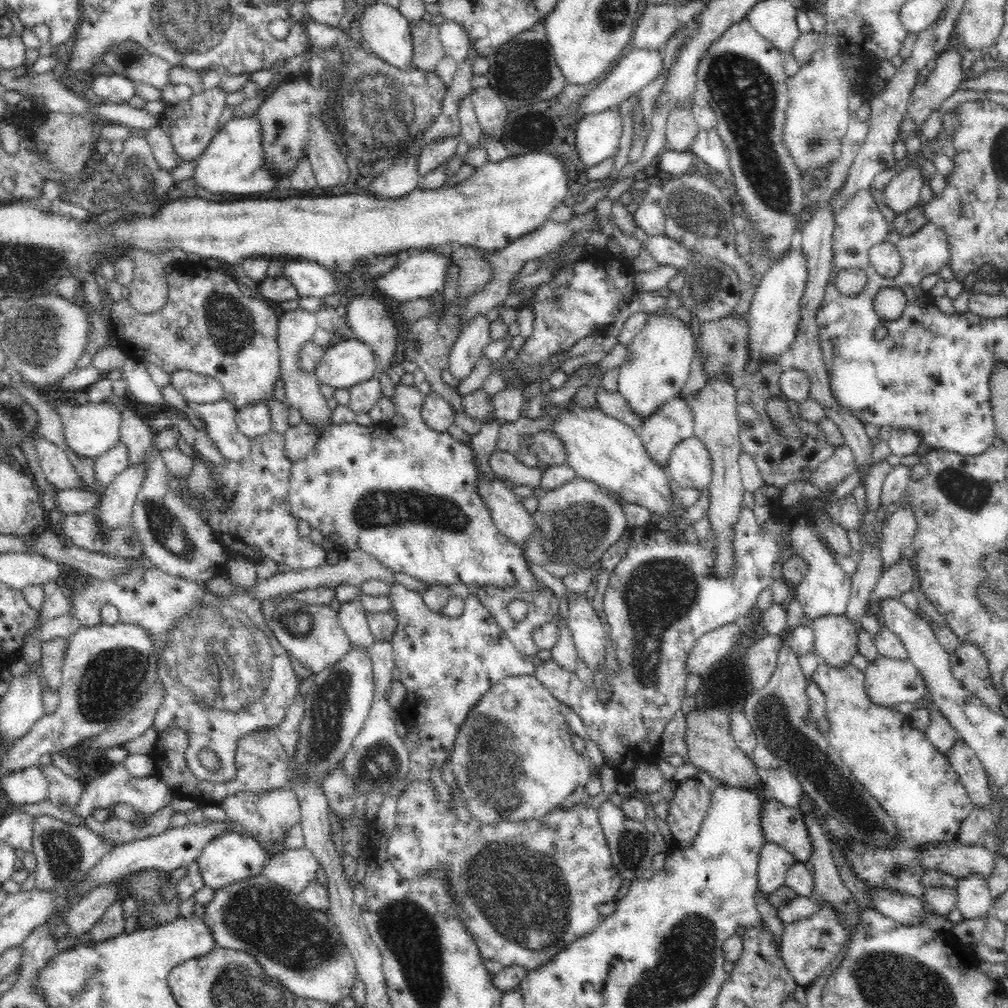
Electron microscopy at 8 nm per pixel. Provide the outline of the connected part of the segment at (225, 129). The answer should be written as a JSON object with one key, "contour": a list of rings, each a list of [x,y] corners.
{"contour":[[[248,116],[232,117],[212,137],[210,144],[204,149],[198,161],[192,179],[212,194],[254,194],[274,190],[280,176],[271,172],[271,164],[264,158],[261,147],[260,122]]]}

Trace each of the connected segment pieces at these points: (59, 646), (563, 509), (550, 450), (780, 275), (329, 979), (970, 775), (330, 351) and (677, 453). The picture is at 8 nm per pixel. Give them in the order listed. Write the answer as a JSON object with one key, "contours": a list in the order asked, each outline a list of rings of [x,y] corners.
{"contours":[[[[64,637],[42,641],[40,665],[43,679],[53,691],[58,691],[61,686],[64,652],[66,652],[66,639]]],[[[574,478],[563,486],[546,491],[546,494],[539,498],[538,510],[535,514],[532,512],[530,516],[534,521],[535,532],[524,544],[523,550],[534,564],[539,564],[544,570],[560,579],[570,573],[579,573],[580,570],[587,569],[600,560],[607,549],[624,534],[627,522],[621,505],[591,481]]],[[[541,431],[526,438],[531,452],[535,453],[540,464],[549,467],[567,462],[563,441],[554,432]]],[[[798,242],[771,264],[770,270],[763,275],[746,314],[746,325],[748,325],[746,368],[750,363],[759,363],[760,359],[777,360],[795,341],[807,276],[808,267],[804,263],[804,253]]],[[[263,875],[215,891],[203,914],[216,947],[248,952],[295,997],[338,1004],[350,996],[357,968],[329,912],[309,909],[300,895],[274,885]]],[[[960,736],[946,755],[952,768],[956,769],[956,773],[960,775],[960,781],[966,787],[972,805],[976,808],[987,809],[993,803],[989,776],[978,755]]],[[[338,338],[327,346],[314,374],[320,385],[333,389],[350,388],[375,378],[377,364],[373,350],[365,342]]],[[[694,436],[682,440],[682,443],[672,450],[666,471],[677,487],[702,491],[708,488],[712,481],[712,458],[704,444]]]]}

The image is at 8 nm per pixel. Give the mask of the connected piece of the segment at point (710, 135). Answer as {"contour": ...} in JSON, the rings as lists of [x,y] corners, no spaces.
{"contour":[[[699,128],[694,142],[689,147],[689,151],[693,152],[703,160],[712,170],[716,172],[724,172],[728,167],[728,157],[726,156],[726,145],[717,130],[704,130]]]}

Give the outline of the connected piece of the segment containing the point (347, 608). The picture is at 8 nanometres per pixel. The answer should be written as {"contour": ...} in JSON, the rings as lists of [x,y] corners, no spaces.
{"contour":[[[357,596],[352,601],[341,603],[337,611],[340,626],[348,635],[350,644],[362,647],[369,652],[375,638],[370,632],[366,618],[367,611],[362,605],[362,601]]]}

